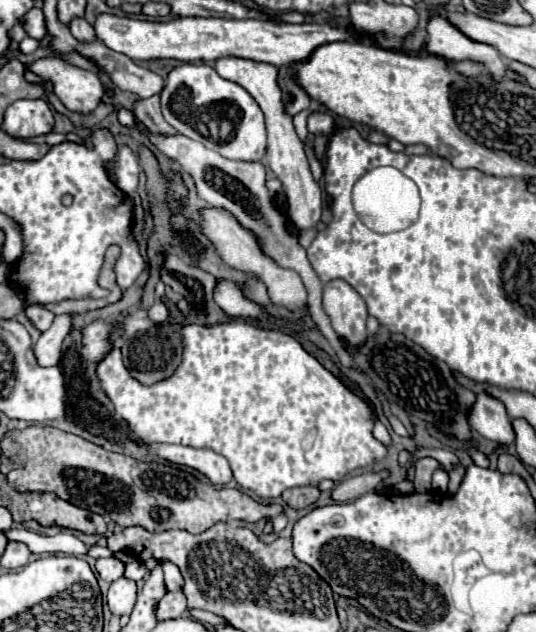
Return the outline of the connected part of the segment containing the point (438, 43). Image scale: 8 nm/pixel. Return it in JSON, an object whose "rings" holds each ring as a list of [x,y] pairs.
{"rings":[[[443,16],[431,18],[427,32],[427,52],[447,58],[449,62],[475,60],[485,64],[493,78],[505,78],[507,66],[505,60],[499,58],[499,52],[491,50],[491,46],[483,46],[479,42],[463,38],[463,34],[459,34],[459,30],[455,30],[455,26],[451,26]]]}

